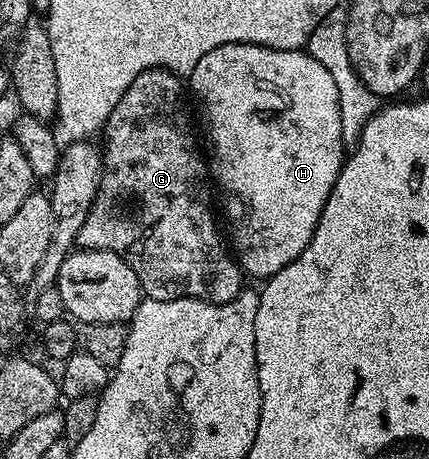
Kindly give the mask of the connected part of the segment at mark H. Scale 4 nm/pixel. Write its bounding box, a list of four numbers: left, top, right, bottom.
[189,43,345,280]

